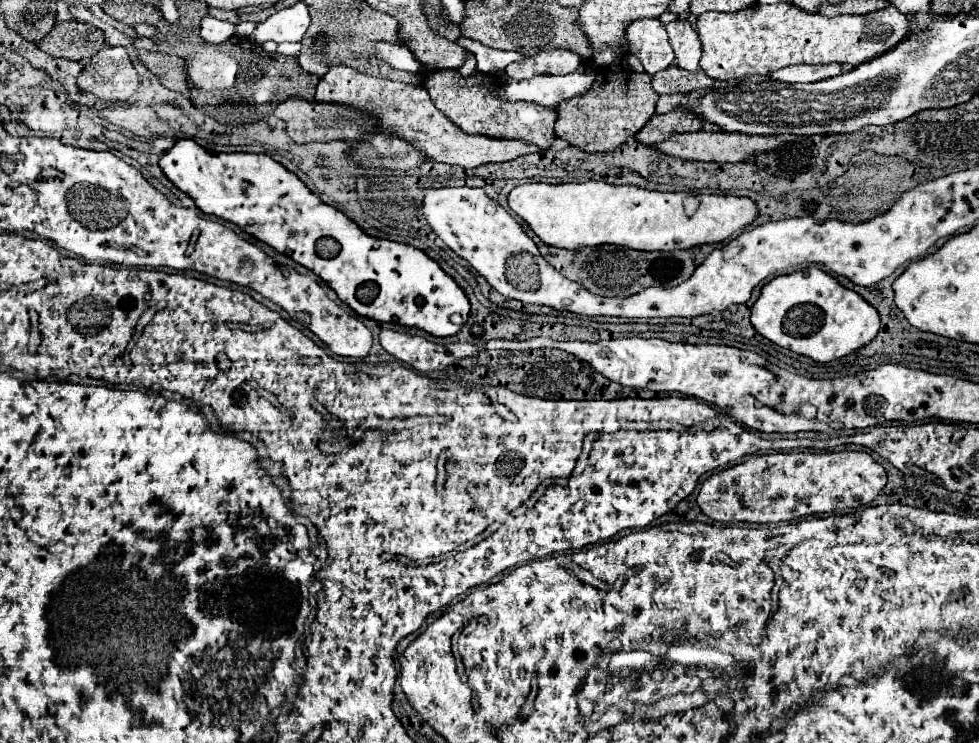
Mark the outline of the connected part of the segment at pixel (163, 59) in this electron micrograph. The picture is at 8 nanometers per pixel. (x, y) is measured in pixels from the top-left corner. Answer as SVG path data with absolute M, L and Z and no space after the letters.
M139 52L139 60L151 70L169 90L189 94L185 60L179 56L163 54L163 52Z

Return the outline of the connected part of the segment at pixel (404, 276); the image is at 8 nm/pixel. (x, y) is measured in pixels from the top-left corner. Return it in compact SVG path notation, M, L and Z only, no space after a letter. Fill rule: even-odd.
M177 140L173 148L167 150L159 158L159 166L163 174L181 192L185 192L187 196L195 200L201 212L233 222L247 234L275 248L277 252L291 256L295 262L299 262L301 266L317 274L321 280L325 280L327 286L335 290L339 300L351 306L363 318L371 318L377 322L397 322L403 326L415 326L439 338L457 334L469 318L471 304L465 292L423 250L409 246L409 244L379 240L379 238L365 234L353 220L349 220L337 208L321 202L311 190L307 190L307 186L293 172L289 172L283 164L275 162L267 154L261 154L261 156L247 154L247 152L213 154L213 152L207 152L203 146L199 146L195 140ZM321 236L331 236L341 244L341 252L335 258L319 258L315 254L315 242Z

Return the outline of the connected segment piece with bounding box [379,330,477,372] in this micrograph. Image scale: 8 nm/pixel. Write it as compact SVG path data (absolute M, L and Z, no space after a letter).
M381 330L379 342L389 354L393 354L397 360L403 360L419 372L445 370L455 360L477 354L477 344L457 342L451 344L451 348L447 348L443 344L433 344L421 336L409 336L395 330Z

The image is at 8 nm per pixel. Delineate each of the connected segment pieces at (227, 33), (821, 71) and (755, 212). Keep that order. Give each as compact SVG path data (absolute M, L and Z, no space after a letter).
M203 18L201 22L205 26L205 32L203 32L203 40L207 42L213 42L213 44L219 44L219 42L225 42L227 38L231 38L235 34L235 24L231 22L223 22L223 20L217 20L217 18Z
M825 64L825 66L791 66L791 68L783 68L779 72L775 72L775 76L771 76L773 80L781 80L781 82L819 82L819 80L829 80L835 78L839 74L845 74L849 68L843 64Z
M581 182L581 184L521 184L509 194L509 208L521 216L531 230L549 246L577 250L581 246L615 244L633 250L685 250L701 244L715 244L727 240L733 232L745 228L759 216L759 208L751 198L743 196L721 196L721 194L699 194L699 208L693 216L685 212L687 194L665 194L651 192L639 186L613 186L607 182Z

